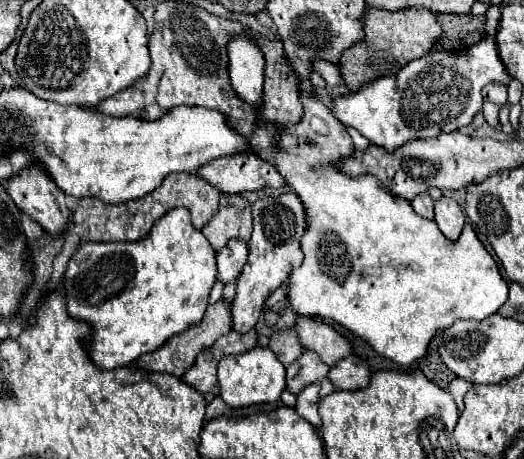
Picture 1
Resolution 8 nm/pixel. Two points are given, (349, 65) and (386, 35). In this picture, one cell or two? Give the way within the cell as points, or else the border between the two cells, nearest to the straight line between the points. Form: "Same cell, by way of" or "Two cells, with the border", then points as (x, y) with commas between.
Same cell, by way of (370, 50)

